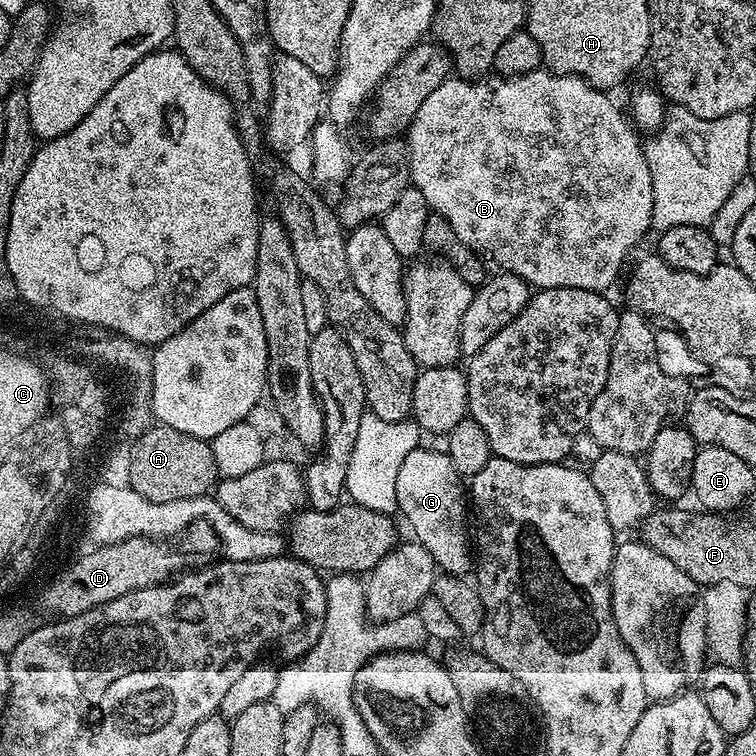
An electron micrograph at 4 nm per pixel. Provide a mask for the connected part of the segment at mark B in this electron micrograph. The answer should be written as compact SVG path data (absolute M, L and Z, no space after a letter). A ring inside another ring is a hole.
M537 70L527 72L525 76L501 76L489 74L483 78L449 78L442 81L438 90L422 102L414 122L408 127L408 161L410 162L411 187L422 190L432 212L442 214L466 242L493 269L509 272L522 278L533 289L577 288L603 293L625 271L624 263L628 255L640 244L640 239L652 228L654 210L654 186L650 166L644 157L644 145L637 129L630 123L629 117L620 113L620 108L611 100L607 91L588 84L581 76L560 76L556 72Z

